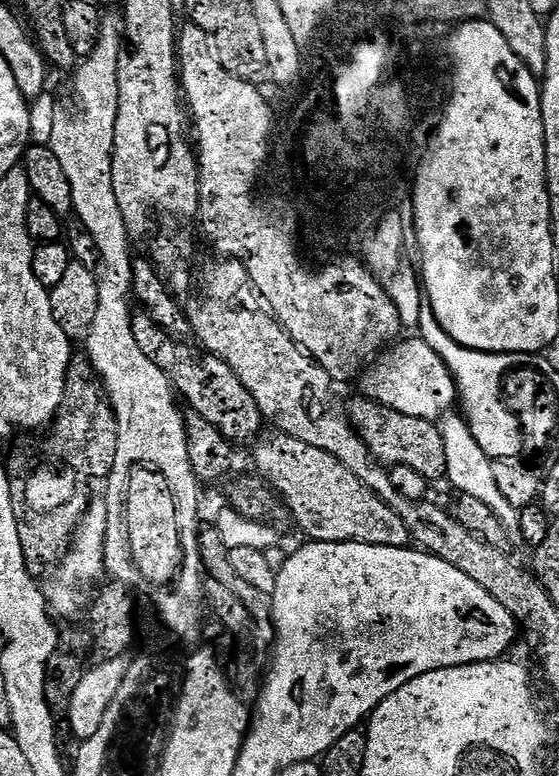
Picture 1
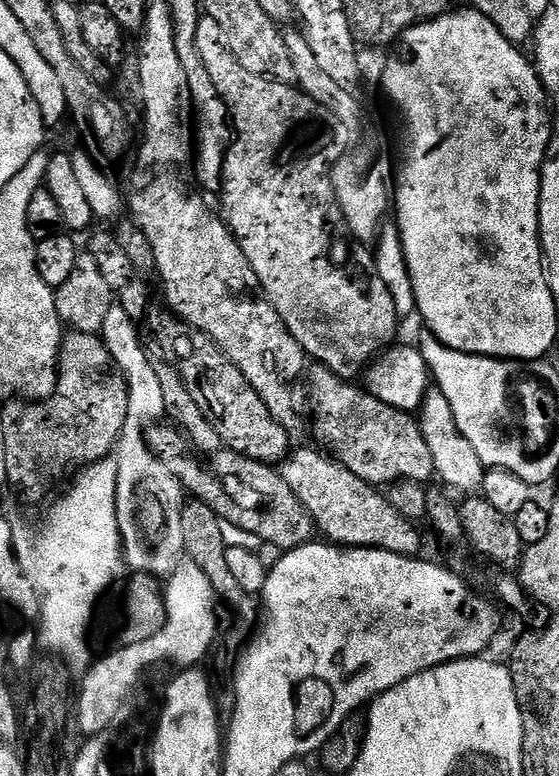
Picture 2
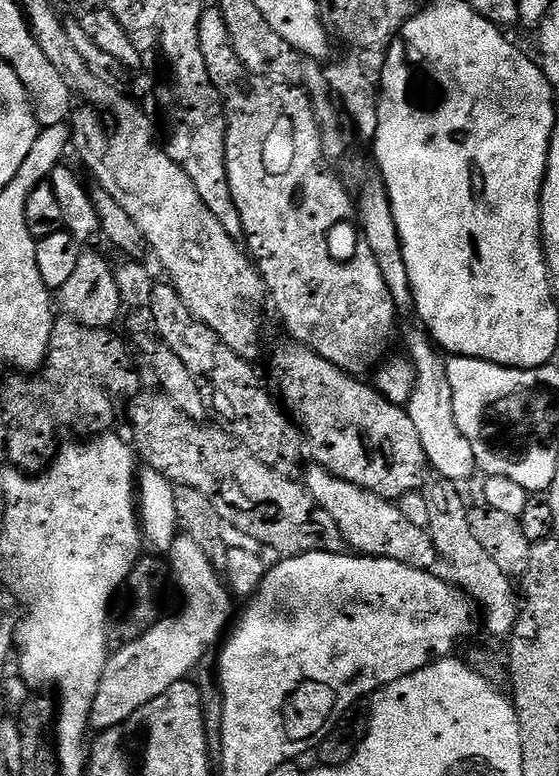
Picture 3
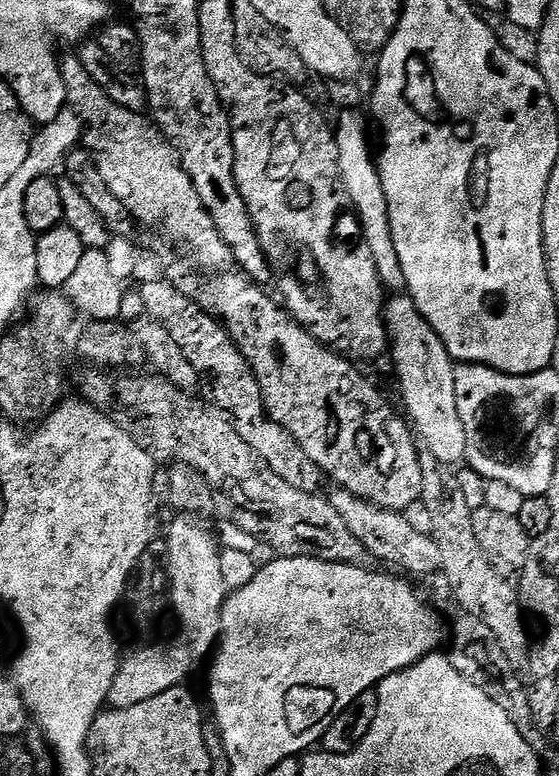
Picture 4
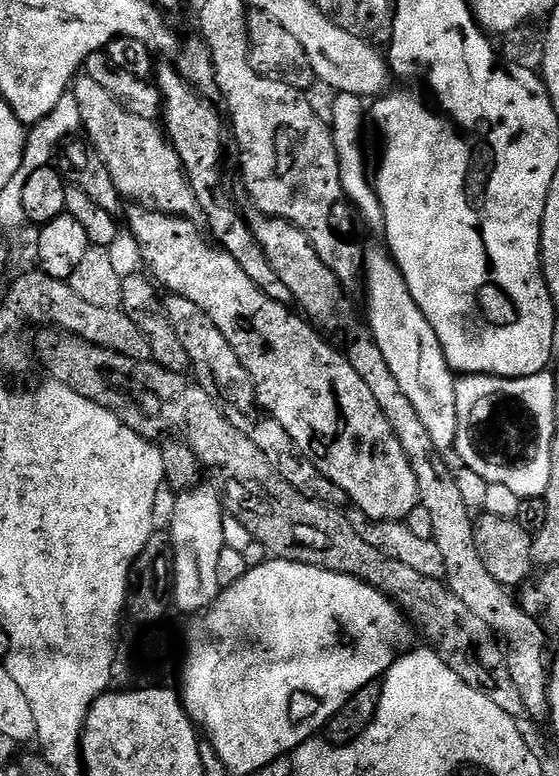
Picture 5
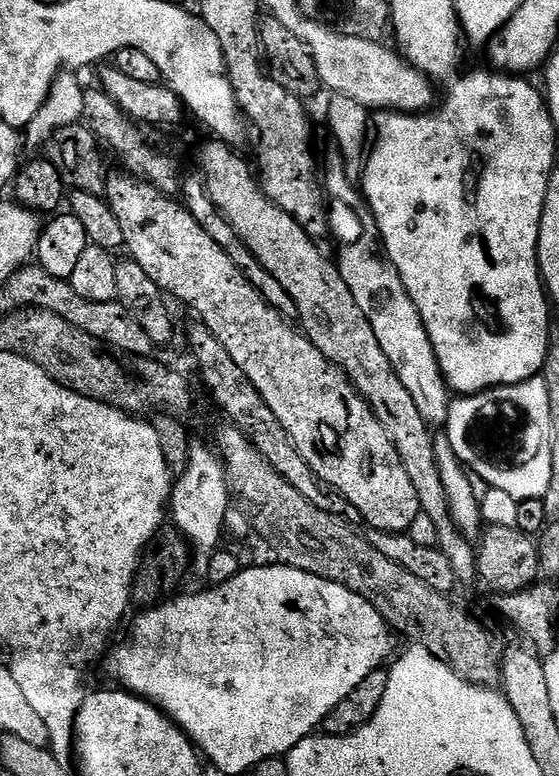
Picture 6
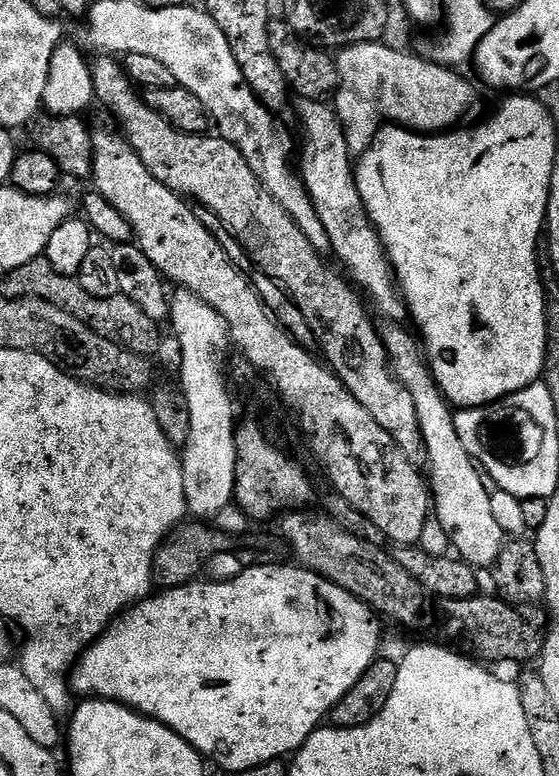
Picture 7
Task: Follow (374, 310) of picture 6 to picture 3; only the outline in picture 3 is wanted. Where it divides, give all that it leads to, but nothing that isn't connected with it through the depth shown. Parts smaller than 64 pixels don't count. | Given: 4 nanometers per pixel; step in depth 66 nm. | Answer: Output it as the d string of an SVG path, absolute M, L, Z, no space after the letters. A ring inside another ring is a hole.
M427 331L408 332L404 336L406 355L412 361L412 369L416 372L414 390L410 394L406 411L410 422L418 429L418 438L422 438L422 450L426 454L431 471L445 476L445 481L460 482L471 472L477 471L474 450L470 450L470 442L458 430L458 422L454 422L454 394L450 390L450 378L446 374L446 360L438 351Z

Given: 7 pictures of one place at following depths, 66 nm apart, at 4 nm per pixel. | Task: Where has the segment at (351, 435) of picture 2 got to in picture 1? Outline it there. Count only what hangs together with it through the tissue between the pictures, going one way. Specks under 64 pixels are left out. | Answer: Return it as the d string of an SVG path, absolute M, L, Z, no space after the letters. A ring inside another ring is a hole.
M360 398L346 408L356 433L370 450L373 460L391 466L410 466L418 470L429 482L443 477L446 473L446 446L442 446L442 434L433 421L414 418L410 414L402 414L393 408L377 404L375 400Z

